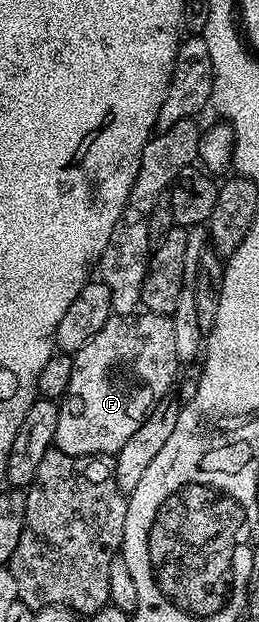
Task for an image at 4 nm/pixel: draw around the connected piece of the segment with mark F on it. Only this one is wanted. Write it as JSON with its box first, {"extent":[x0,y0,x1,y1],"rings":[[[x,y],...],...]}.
{"extent":[54,311,180,457],"rings":[[[142,311],[129,317],[114,315],[83,349],[73,354],[72,380],[58,405],[54,436],[57,449],[73,457],[93,453],[117,455],[120,447],[136,435],[136,430],[148,419],[148,415],[152,415],[154,408],[171,392],[170,384],[180,368],[176,355],[176,335],[172,335],[173,326],[173,320],[160,313]]]}

